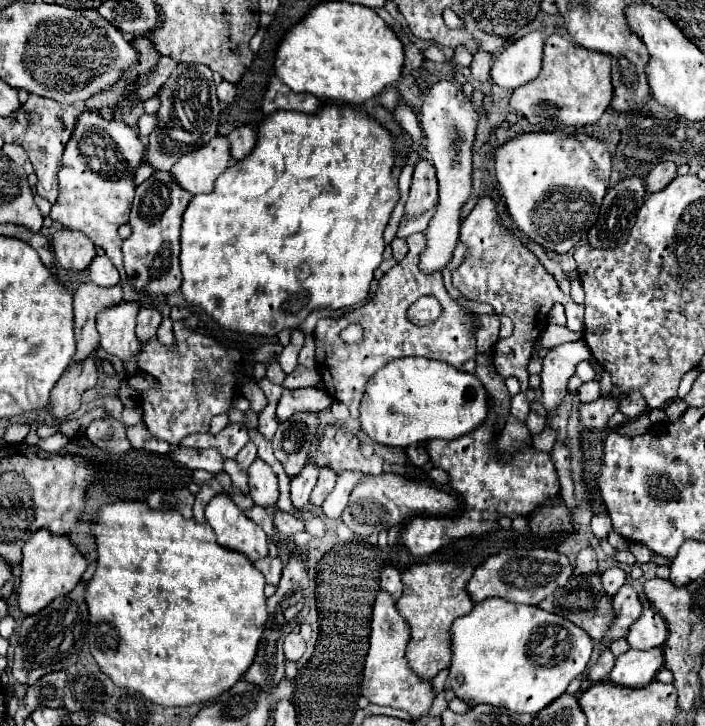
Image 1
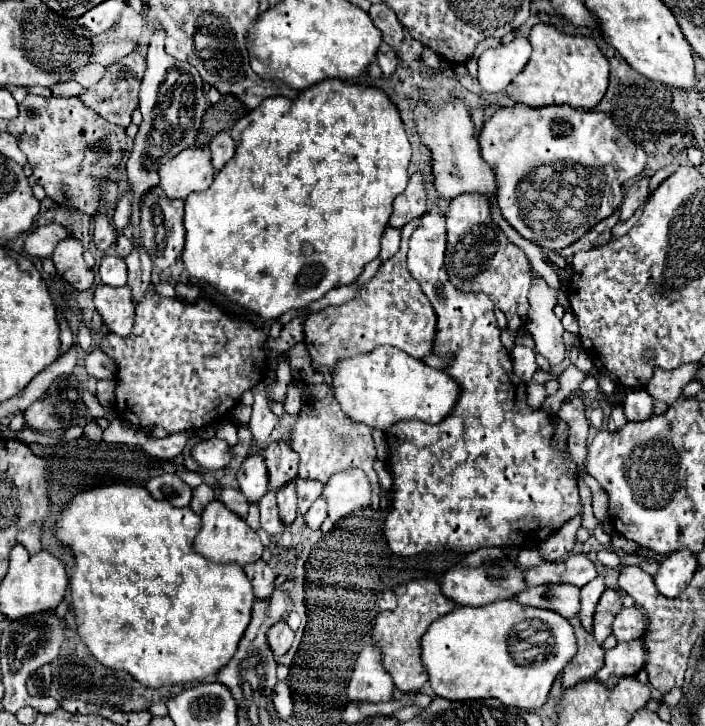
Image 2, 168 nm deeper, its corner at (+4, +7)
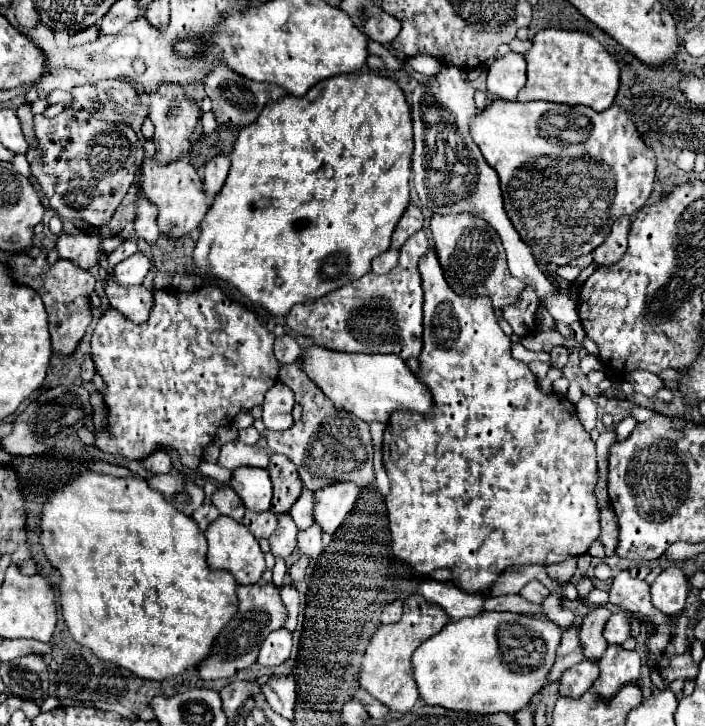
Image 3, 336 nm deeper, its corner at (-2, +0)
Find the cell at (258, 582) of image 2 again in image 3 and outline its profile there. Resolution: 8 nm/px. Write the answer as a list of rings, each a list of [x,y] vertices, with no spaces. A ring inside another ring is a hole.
[[[255,583],[255,585],[245,585],[237,587],[237,599],[239,599],[239,609],[235,619],[223,627],[223,633],[219,633],[219,639],[215,639],[215,647],[211,647],[211,655],[203,659],[197,667],[197,675],[203,681],[211,679],[229,679],[237,671],[251,667],[257,661],[259,645],[263,639],[271,633],[283,627],[285,623],[285,607],[279,597],[279,589],[273,583]]]

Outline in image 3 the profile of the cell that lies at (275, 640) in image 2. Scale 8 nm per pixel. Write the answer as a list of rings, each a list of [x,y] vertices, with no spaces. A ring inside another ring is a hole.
[[[279,629],[279,631],[273,631],[263,641],[257,663],[265,665],[265,667],[275,667],[275,665],[281,665],[283,661],[287,661],[289,653],[291,653],[291,633],[287,629]]]

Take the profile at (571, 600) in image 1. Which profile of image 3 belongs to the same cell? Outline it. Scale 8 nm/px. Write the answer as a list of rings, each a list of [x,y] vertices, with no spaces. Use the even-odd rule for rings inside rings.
[[[491,595],[483,603],[483,611],[515,611],[515,613],[541,613],[541,605],[527,603],[519,595]]]

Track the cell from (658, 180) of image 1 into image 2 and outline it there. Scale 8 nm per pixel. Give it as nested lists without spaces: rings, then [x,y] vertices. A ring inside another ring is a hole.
[[[641,176],[627,188],[621,204],[621,220],[629,220],[635,214],[635,210],[645,202],[649,194],[649,180],[651,176]]]

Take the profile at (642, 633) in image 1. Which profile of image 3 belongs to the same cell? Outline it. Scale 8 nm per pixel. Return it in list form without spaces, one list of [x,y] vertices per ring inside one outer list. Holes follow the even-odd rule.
[[[613,613],[611,619],[607,619],[607,627],[603,629],[603,637],[607,639],[607,643],[621,645],[625,639],[631,637],[629,627],[631,627],[631,623],[625,617],[625,613]]]

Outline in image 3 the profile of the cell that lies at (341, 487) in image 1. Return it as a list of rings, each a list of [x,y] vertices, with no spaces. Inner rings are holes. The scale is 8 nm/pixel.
[[[311,525],[309,529],[301,531],[297,535],[297,549],[303,557],[307,557],[309,561],[315,561],[321,551],[323,551],[323,543],[321,543],[321,529],[317,525]]]

